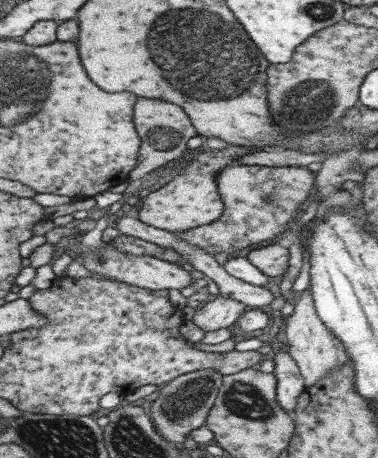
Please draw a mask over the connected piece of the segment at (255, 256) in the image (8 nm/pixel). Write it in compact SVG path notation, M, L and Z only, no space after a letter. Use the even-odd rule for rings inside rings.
M279 244L254 249L246 257L269 277L285 276L285 272L289 272L289 264L293 264L293 252Z

